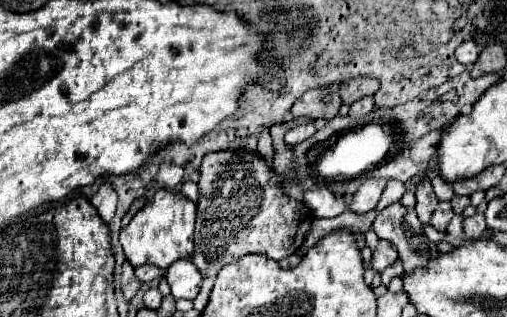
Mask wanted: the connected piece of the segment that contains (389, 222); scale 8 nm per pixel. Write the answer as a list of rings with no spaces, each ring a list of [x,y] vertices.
[[[394,202],[390,206],[386,206],[378,218],[374,220],[374,226],[372,226],[378,234],[378,238],[386,238],[390,240],[396,248],[398,248],[398,254],[402,258],[402,264],[404,264],[404,272],[408,270],[414,270],[414,268],[420,268],[420,266],[426,266],[430,262],[430,258],[434,258],[438,254],[438,248],[434,242],[430,242],[426,236],[424,236],[424,224],[418,220],[418,214],[414,208],[404,208],[400,202]]]

